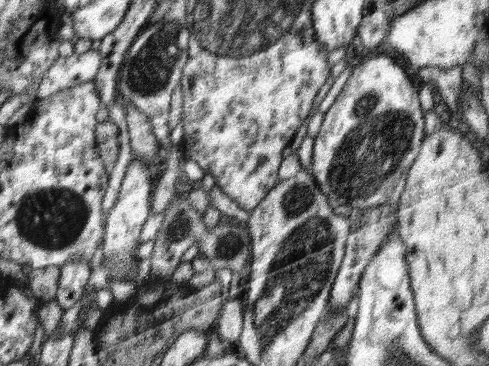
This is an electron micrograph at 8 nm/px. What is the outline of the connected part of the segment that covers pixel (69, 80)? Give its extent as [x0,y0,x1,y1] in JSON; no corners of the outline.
[37,50,101,99]

